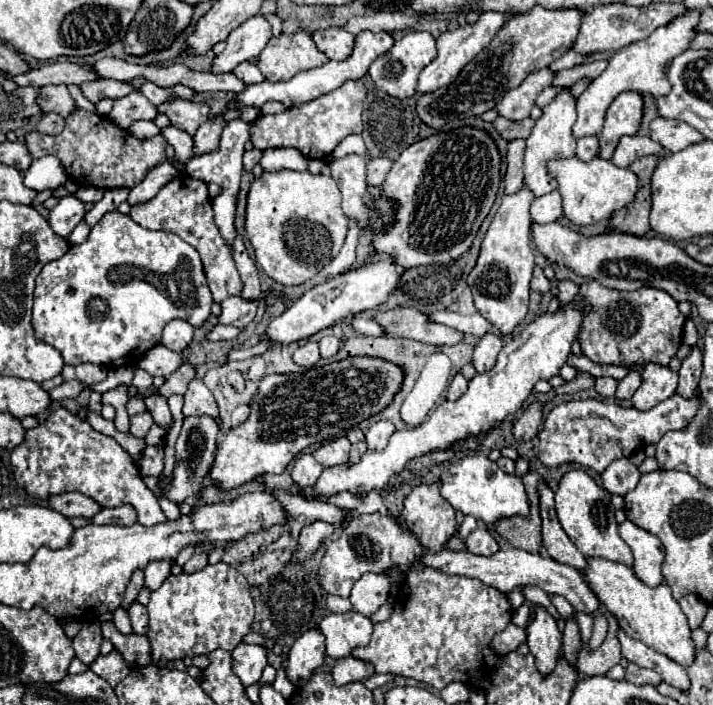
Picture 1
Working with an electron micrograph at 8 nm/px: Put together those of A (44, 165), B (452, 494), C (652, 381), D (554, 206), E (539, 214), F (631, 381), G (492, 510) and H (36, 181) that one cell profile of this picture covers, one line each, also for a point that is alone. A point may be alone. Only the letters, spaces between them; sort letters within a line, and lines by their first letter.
A H
B G
C
D E
F

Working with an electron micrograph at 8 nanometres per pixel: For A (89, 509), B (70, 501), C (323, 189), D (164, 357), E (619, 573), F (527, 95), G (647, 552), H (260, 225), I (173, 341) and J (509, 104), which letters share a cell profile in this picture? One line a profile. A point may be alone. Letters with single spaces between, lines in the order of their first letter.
A B
C H
D
E
F J
G
I

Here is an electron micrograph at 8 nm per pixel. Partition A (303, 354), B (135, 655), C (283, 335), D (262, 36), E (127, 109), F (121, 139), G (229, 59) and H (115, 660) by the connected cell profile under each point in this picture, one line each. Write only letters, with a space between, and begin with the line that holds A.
A
B
C
D G
E
F
H

